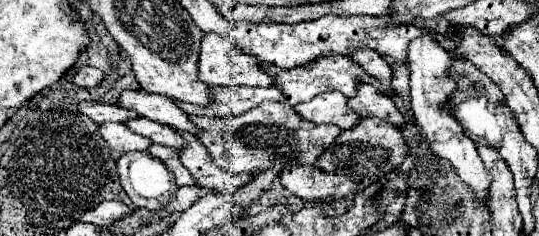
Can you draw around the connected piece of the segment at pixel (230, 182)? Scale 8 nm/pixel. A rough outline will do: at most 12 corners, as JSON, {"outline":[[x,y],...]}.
{"outline":[[191,134],[179,150],[197,186],[235,192],[253,178],[215,166],[207,148]]}

